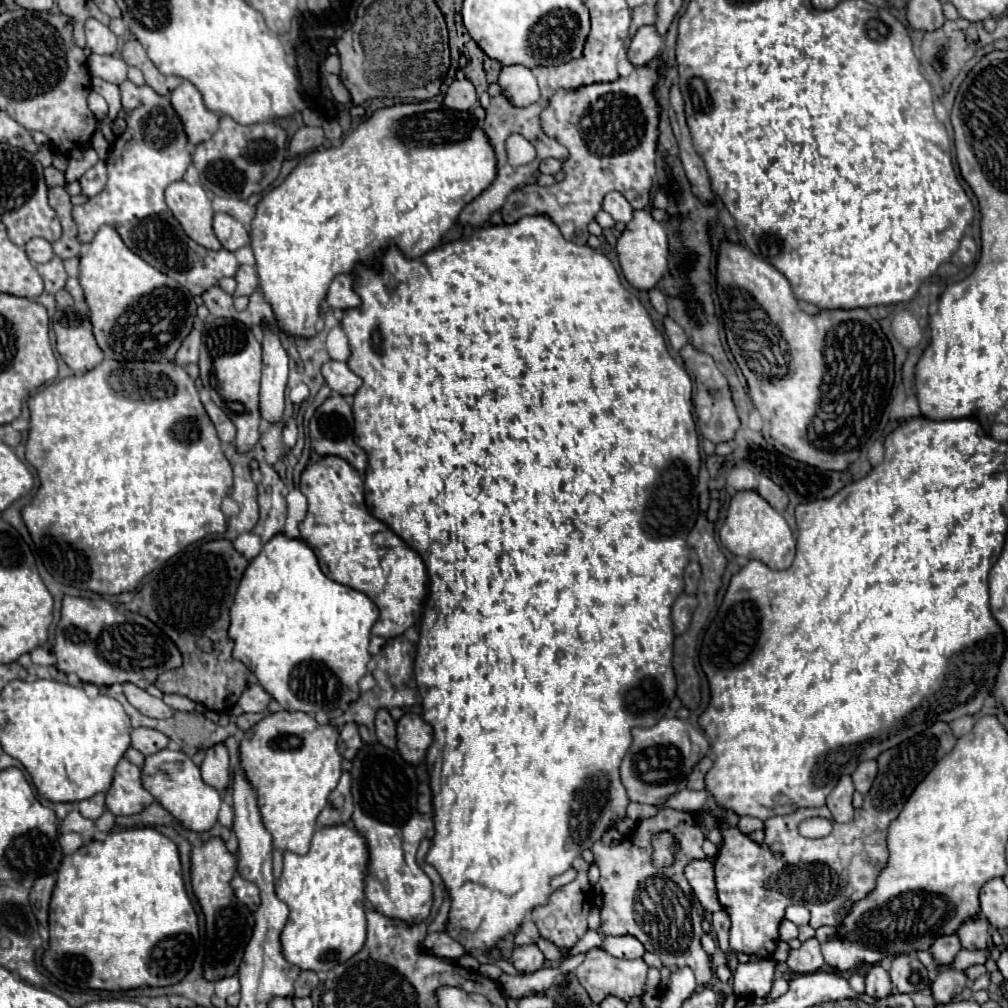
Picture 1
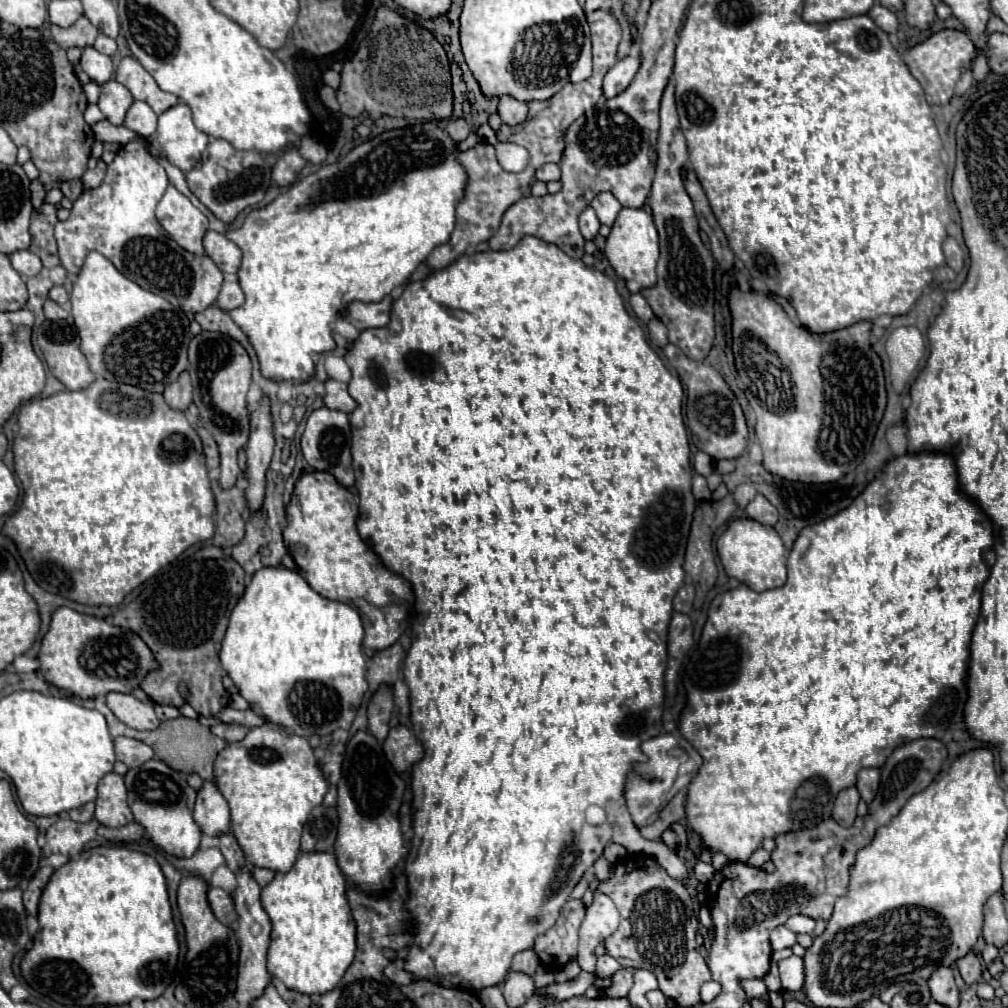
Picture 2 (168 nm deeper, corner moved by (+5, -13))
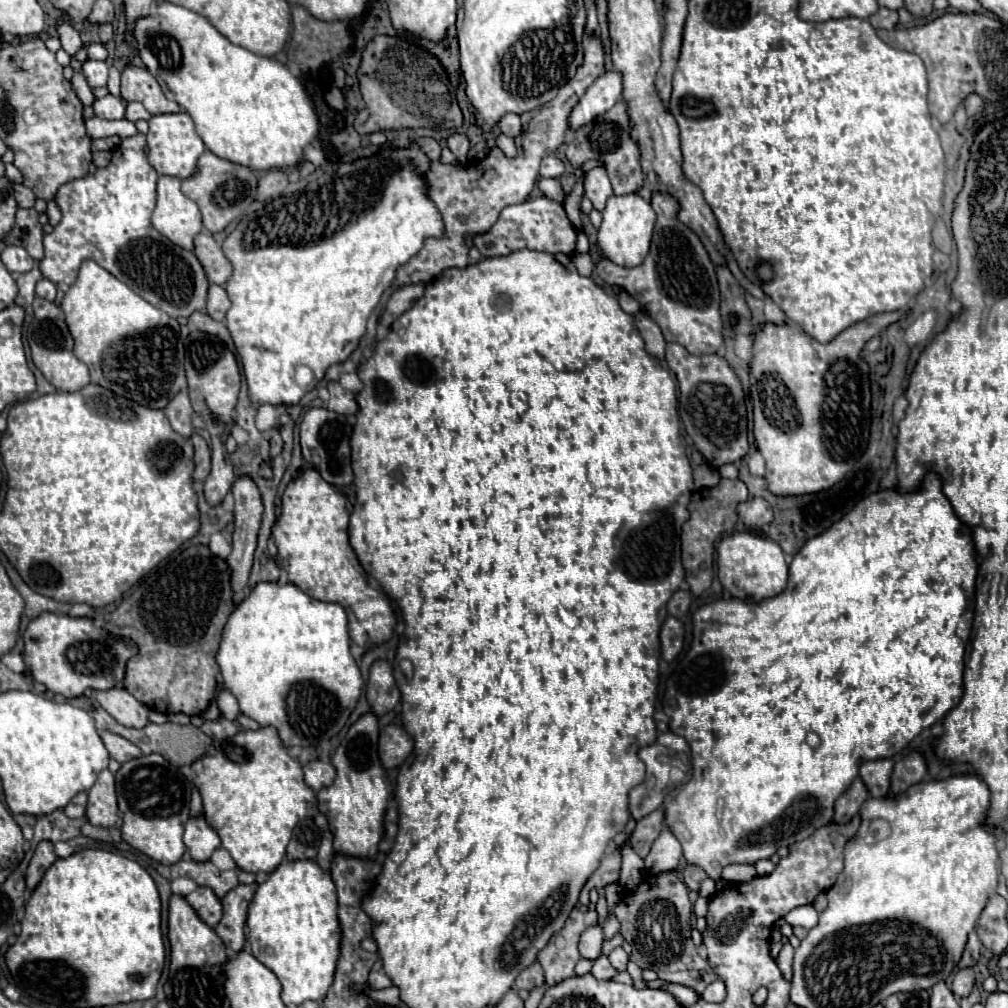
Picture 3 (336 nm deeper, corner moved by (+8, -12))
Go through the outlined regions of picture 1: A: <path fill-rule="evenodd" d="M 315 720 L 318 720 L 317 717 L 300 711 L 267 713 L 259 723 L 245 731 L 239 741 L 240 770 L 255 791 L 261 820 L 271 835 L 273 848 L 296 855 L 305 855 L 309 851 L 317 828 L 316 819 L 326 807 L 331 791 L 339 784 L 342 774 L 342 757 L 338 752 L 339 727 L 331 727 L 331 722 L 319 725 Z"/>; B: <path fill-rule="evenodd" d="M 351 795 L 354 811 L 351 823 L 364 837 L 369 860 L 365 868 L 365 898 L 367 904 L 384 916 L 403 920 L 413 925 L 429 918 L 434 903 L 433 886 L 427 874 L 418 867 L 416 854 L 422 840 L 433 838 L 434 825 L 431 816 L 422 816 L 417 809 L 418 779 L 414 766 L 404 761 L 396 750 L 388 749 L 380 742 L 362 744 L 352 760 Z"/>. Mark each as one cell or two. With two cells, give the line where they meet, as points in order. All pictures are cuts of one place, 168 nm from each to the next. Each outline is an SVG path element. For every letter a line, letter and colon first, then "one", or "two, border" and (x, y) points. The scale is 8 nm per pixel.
A: one
B: one

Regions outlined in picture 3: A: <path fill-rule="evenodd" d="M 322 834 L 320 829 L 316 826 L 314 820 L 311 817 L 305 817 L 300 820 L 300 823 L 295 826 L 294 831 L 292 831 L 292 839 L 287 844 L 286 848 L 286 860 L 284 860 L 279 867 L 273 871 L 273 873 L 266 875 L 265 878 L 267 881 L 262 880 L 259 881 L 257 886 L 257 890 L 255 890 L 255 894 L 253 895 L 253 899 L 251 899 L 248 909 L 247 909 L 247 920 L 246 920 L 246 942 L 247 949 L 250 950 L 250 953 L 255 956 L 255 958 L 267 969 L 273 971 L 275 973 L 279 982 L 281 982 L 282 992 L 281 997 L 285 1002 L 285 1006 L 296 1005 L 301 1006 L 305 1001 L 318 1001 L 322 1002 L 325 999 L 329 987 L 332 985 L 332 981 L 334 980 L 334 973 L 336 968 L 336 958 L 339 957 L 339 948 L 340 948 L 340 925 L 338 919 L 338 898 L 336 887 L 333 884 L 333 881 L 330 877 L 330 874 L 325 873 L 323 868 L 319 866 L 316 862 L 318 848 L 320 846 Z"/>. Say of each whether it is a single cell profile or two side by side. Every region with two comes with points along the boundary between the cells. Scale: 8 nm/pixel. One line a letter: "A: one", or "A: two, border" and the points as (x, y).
A: two, border (286, 860), (301, 859), (315, 860)

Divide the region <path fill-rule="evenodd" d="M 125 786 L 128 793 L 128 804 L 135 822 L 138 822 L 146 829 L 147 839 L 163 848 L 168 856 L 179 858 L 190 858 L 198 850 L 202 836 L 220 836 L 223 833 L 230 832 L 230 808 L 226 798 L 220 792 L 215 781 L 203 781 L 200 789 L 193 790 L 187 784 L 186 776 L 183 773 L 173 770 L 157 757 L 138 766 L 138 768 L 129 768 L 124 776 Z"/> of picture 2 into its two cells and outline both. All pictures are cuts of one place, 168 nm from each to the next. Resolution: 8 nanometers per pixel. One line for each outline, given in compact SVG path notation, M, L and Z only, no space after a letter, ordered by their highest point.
M154 757L138 768L129 768L123 777L129 808L135 822L146 829L146 838L159 848L163 848L168 856L179 858L193 856L200 846L204 833L194 820L193 810L197 791L187 784L186 776Z
M203 781L197 790L193 813L205 835L220 836L230 832L230 808L215 781Z

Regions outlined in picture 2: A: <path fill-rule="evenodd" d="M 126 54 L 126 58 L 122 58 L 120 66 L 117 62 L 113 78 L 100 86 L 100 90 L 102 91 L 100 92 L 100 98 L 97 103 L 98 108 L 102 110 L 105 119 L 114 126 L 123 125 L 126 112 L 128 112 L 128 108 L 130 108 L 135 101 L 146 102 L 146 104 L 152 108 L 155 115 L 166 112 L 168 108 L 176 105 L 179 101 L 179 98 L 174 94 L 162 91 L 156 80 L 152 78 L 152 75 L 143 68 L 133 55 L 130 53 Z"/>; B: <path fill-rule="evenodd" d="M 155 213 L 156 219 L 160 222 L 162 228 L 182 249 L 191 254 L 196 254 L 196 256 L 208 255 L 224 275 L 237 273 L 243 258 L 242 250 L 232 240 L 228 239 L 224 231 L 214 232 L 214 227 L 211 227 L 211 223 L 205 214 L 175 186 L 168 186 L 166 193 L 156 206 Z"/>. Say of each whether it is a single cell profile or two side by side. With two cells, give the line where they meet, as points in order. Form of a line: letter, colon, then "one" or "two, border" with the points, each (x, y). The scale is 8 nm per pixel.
A: two, border (114, 76), (125, 87), (135, 100)
B: two, border (210, 226), (202, 238), (205, 254)

